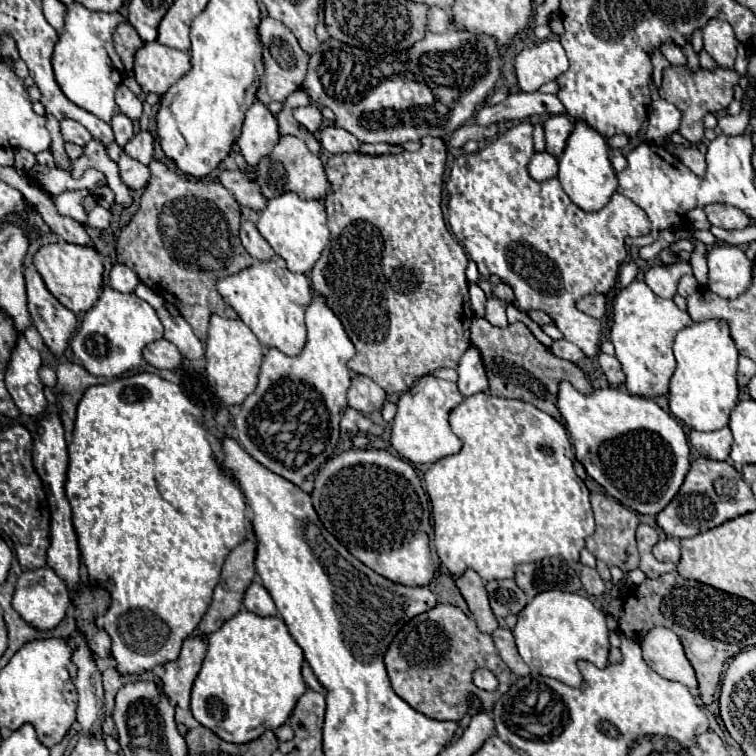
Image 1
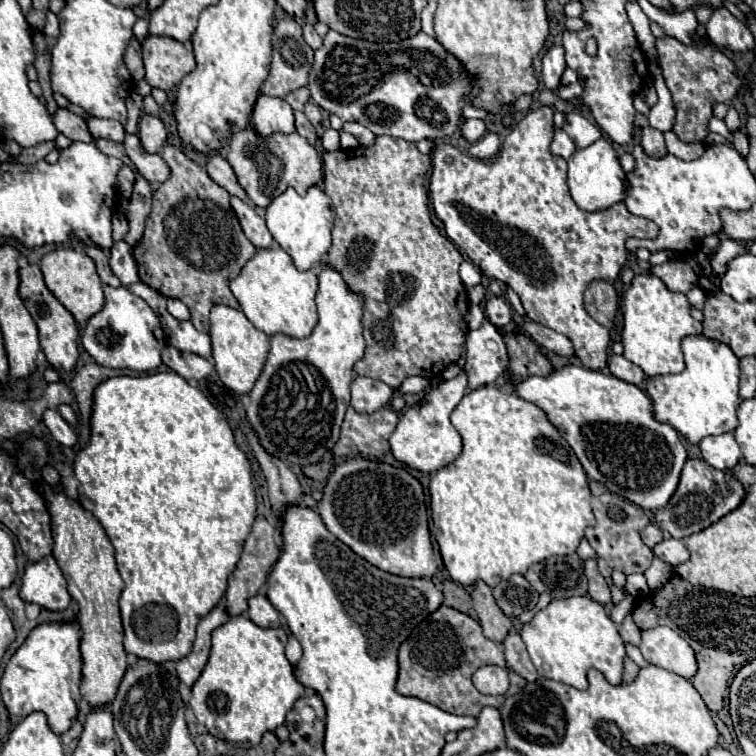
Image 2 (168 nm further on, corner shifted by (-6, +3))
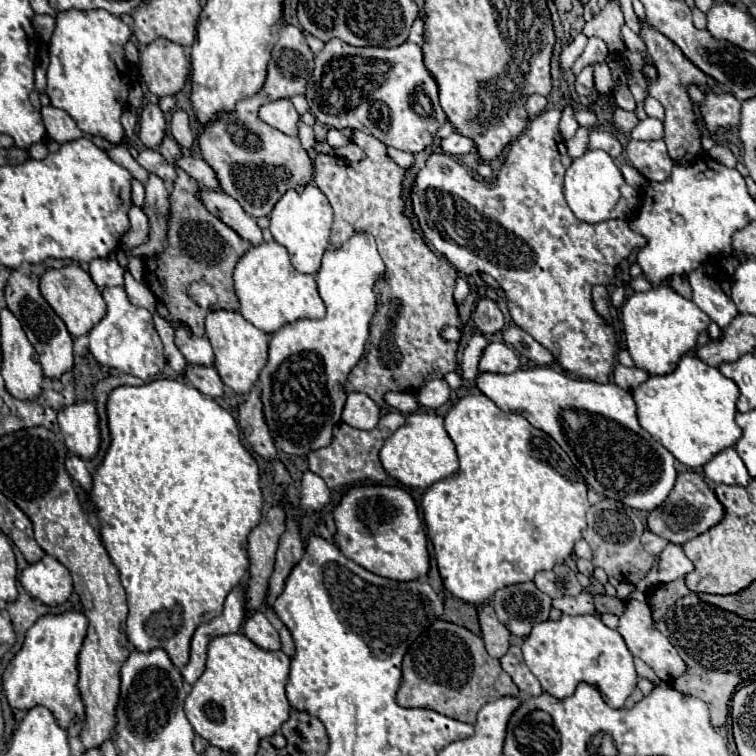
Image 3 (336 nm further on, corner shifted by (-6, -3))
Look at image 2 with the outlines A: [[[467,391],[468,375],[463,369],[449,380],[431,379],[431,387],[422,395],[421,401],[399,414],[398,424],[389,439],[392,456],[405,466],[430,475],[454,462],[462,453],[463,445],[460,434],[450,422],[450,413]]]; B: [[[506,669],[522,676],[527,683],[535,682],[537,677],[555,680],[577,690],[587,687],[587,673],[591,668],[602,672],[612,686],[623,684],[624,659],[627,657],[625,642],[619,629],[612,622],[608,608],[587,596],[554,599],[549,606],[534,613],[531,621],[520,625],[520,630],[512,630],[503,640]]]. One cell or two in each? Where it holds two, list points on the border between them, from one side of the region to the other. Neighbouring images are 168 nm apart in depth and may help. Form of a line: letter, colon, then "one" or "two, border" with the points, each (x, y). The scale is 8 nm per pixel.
A: one
B: two, border (519, 630), (518, 632), (525, 646), (526, 653), (538, 675)

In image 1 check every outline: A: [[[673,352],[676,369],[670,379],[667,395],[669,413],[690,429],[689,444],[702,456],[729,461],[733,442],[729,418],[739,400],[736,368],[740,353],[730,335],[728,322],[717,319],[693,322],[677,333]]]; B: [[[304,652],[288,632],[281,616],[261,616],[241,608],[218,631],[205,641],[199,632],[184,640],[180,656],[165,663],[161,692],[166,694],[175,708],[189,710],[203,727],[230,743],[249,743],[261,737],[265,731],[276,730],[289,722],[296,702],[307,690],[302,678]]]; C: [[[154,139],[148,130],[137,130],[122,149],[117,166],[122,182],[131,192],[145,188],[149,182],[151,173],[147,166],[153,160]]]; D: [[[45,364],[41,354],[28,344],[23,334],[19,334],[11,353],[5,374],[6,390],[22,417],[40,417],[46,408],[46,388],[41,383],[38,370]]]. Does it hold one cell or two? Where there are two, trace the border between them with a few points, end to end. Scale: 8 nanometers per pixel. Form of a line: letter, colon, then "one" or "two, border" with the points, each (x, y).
A: two, border (728, 426), (722, 426), (716, 430), (701, 431), (695, 428), (690, 430)
B: two, border (206, 641), (205, 655), (190, 689), (189, 709)
C: two, border (123, 152), (135, 159), (147, 165)
D: one

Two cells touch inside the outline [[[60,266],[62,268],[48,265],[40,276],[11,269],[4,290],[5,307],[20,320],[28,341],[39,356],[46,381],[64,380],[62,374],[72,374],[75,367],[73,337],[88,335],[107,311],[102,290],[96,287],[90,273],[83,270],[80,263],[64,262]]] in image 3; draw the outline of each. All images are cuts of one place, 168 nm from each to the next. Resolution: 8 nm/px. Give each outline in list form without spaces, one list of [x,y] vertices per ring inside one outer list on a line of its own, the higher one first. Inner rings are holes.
[[[64,262],[60,266],[62,268],[51,268],[51,265],[48,265],[44,274],[39,276],[41,294],[52,306],[54,312],[66,323],[71,336],[88,335],[92,327],[102,320],[107,311],[106,302],[101,294],[102,290],[96,287],[90,273],[83,270],[80,263]]]
[[[11,269],[4,290],[5,307],[9,308],[18,317],[28,337],[39,356],[40,365],[46,381],[64,380],[62,374],[74,371],[75,349],[73,336],[68,332],[66,323],[54,312],[54,309],[41,294],[39,276],[24,274],[17,269]]]

